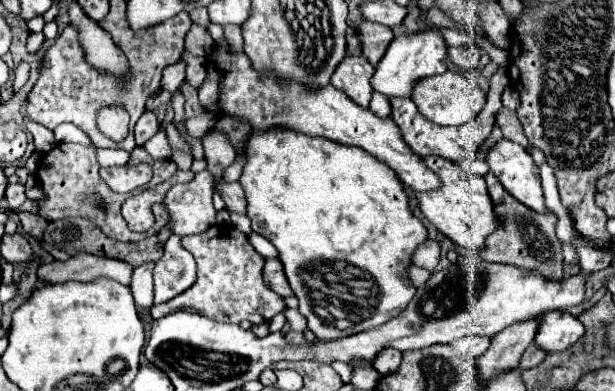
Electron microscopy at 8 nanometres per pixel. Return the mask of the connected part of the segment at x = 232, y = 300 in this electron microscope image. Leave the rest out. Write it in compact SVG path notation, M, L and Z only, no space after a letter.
M213 225L205 233L189 235L181 239L181 245L195 257L197 261L197 281L185 293L173 297L163 305L153 305L151 317L165 317L173 311L191 309L209 319L217 319L223 323L241 323L243 319L251 323L271 321L277 313L285 309L283 299L271 291L261 279L261 269L265 259L251 247L245 233L235 229L233 225Z

